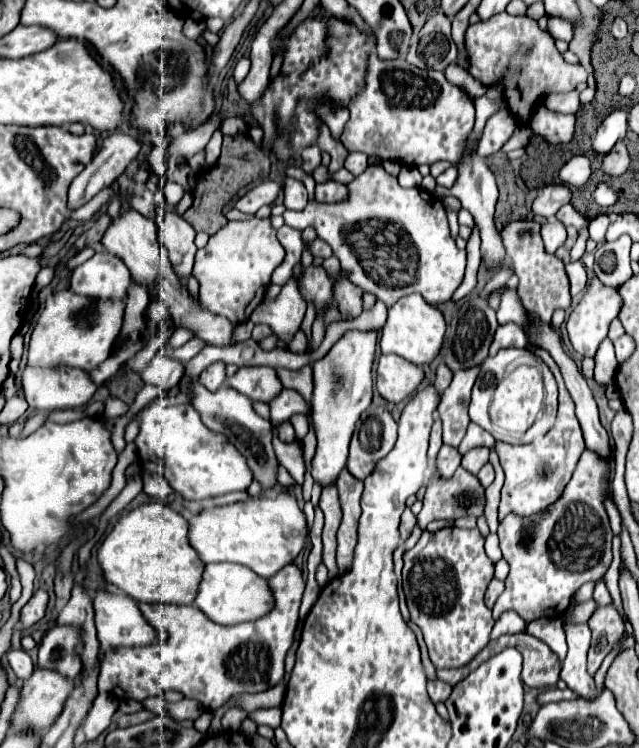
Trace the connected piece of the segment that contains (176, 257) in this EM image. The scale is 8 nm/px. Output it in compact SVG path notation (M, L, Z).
M157 209L159 221L159 239L165 243L165 251L173 263L173 269L179 277L191 277L195 263L195 229L173 211Z

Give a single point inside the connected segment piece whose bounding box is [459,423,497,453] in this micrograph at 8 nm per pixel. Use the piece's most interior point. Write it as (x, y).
(475, 436)

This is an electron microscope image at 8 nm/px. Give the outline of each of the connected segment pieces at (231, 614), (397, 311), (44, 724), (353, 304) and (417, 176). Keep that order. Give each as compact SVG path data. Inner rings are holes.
M209 563L203 573L195 605L219 625L237 625L257 621L269 613L273 609L273 593L269 591L267 579L257 577L257 573L253 573L249 567L235 563Z
M413 293L407 297L401 297L393 307L389 307L389 317L385 327L381 329L381 353L395 353L415 365L429 365L441 351L443 339L445 339L447 323L443 313L429 305L421 295Z
M37 667L33 677L23 683L21 701L13 715L11 729L47 731L63 711L65 699L73 691L73 679L59 671Z
M341 277L341 279L333 279L335 283L335 289L333 289L333 301L337 303L337 309L343 314L350 315L350 318L345 321L339 321L339 323L349 323L353 319L357 319L363 311L361 307L361 295L363 295L363 289L353 285L349 279Z
M413 165L402 166L397 177L399 184L404 188L419 187L422 179L423 177L418 171L417 167Z

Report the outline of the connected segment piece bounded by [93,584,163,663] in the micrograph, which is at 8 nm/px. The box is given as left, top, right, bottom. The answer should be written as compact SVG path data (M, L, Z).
M110 584L106 589L99 591L93 599L93 605L95 605L95 625L97 625L97 639L101 641L101 659L99 663L103 661L103 657L107 655L107 651L111 649L119 649L119 647L147 647L147 645L153 645L153 643L159 643L159 639L163 637L141 613L139 609L139 603L135 603L131 597L125 592L121 591L116 586Z

